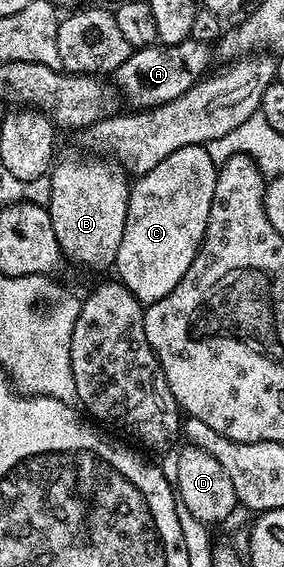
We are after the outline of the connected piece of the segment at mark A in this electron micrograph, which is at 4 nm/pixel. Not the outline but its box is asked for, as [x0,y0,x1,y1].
[113,38,212,108]

